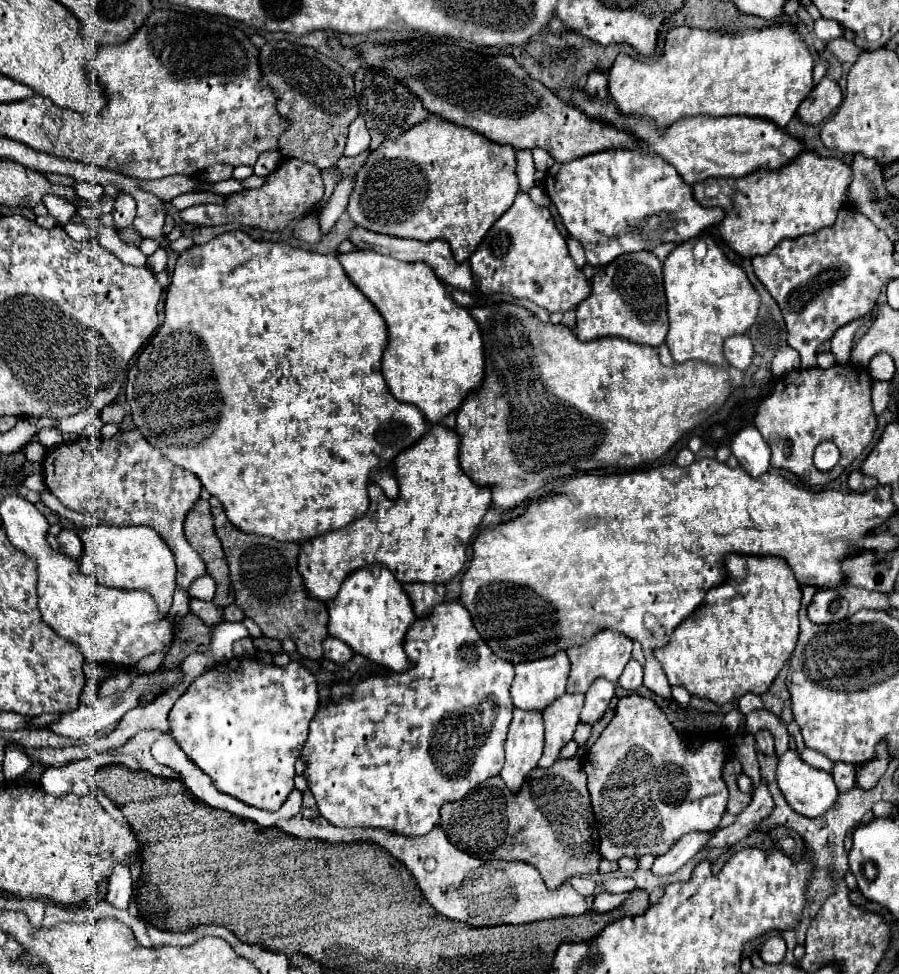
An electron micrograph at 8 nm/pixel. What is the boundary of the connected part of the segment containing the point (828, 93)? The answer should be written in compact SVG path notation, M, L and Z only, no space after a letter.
M823 78L815 90L801 102L797 116L805 124L821 124L827 120L841 104L841 88L835 80Z

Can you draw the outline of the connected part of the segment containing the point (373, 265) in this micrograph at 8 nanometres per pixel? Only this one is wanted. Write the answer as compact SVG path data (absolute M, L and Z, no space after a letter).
M377 252L339 254L339 262L349 280L375 304L389 328L389 344L383 354L383 376L389 392L407 404L415 404L431 424L439 424L447 414L457 412L471 390L479 390L485 376L485 352L479 324L467 308L459 306L431 266L425 262L401 262Z

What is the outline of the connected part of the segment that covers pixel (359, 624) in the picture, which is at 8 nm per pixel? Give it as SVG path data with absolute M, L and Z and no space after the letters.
M373 564L355 570L341 584L337 600L327 604L329 608L329 636L343 640L353 652L369 658L381 668L391 672L405 672L413 666L403 650L405 634L417 620L409 596L405 594L401 582L383 566Z

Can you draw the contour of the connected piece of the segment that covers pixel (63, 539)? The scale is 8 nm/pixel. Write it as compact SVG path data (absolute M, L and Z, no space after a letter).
M61 530L57 534L57 542L59 542L59 552L65 554L71 560L79 560L83 554L83 546L81 540L77 538L77 534L73 530Z

